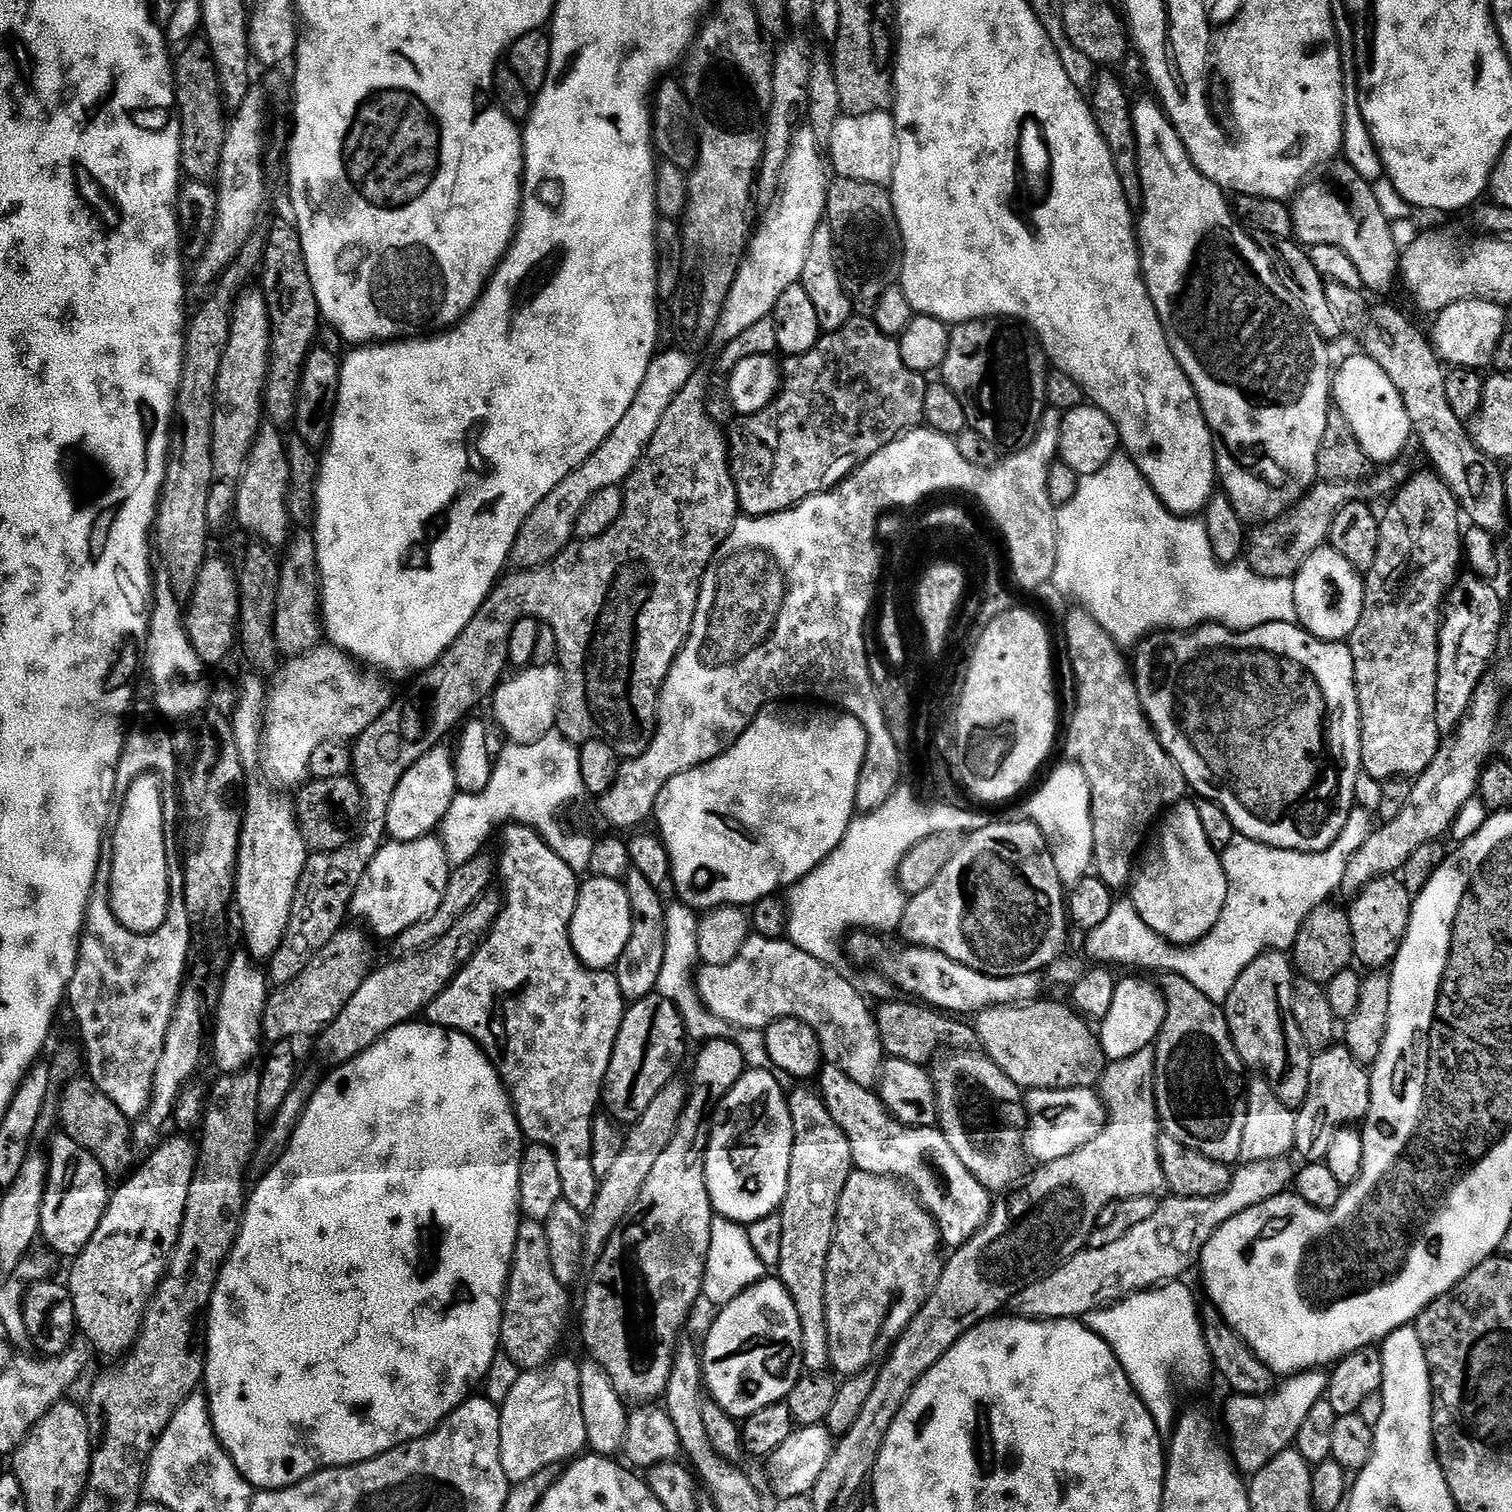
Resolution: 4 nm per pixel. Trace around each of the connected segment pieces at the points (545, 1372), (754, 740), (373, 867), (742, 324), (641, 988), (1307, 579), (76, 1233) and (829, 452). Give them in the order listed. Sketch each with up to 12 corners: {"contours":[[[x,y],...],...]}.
{"contours":[[[574,1361],[521,1371],[500,1452],[517,1481],[579,1457],[586,1380]],[[768,704],[656,801],[696,910],[800,883],[857,815],[868,729]],[[437,835],[390,840],[350,907],[436,913],[452,871]],[[792,137],[776,213],[720,308],[730,343],[801,283],[828,211],[820,140]],[[646,874],[626,878],[632,937],[614,975],[633,1002],[657,991],[665,903]],[[1343,551],[1302,571],[1302,608],[1323,640],[1347,641],[1364,616],[1364,580]],[[60,1136],[51,1177],[69,1186],[40,1230],[69,1258],[96,1240],[109,1173],[95,1154]],[[875,319],[795,357],[739,421],[741,502],[831,492],[925,419]]]}

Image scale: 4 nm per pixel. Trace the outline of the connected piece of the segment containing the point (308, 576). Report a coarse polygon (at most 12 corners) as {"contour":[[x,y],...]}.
{"contour":[[291,537],[280,565],[276,645],[289,657],[322,640],[316,541]]}

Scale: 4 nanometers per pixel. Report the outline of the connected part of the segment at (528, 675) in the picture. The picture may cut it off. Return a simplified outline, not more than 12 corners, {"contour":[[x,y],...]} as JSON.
{"contour":[[555,663],[505,679],[492,712],[513,744],[558,724],[564,674]]}

